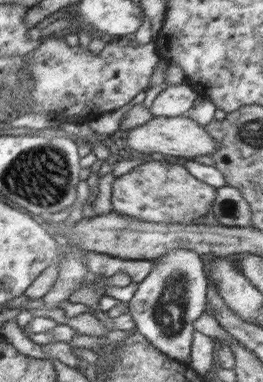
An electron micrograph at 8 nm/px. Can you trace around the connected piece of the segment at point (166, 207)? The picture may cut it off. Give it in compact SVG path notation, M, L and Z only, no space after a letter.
M148 159L113 180L109 201L111 210L115 211L115 214L135 218L139 222L192 225L201 223L201 219L207 215L207 211L212 209L216 196L216 188L194 178L182 166L182 161L172 164Z

